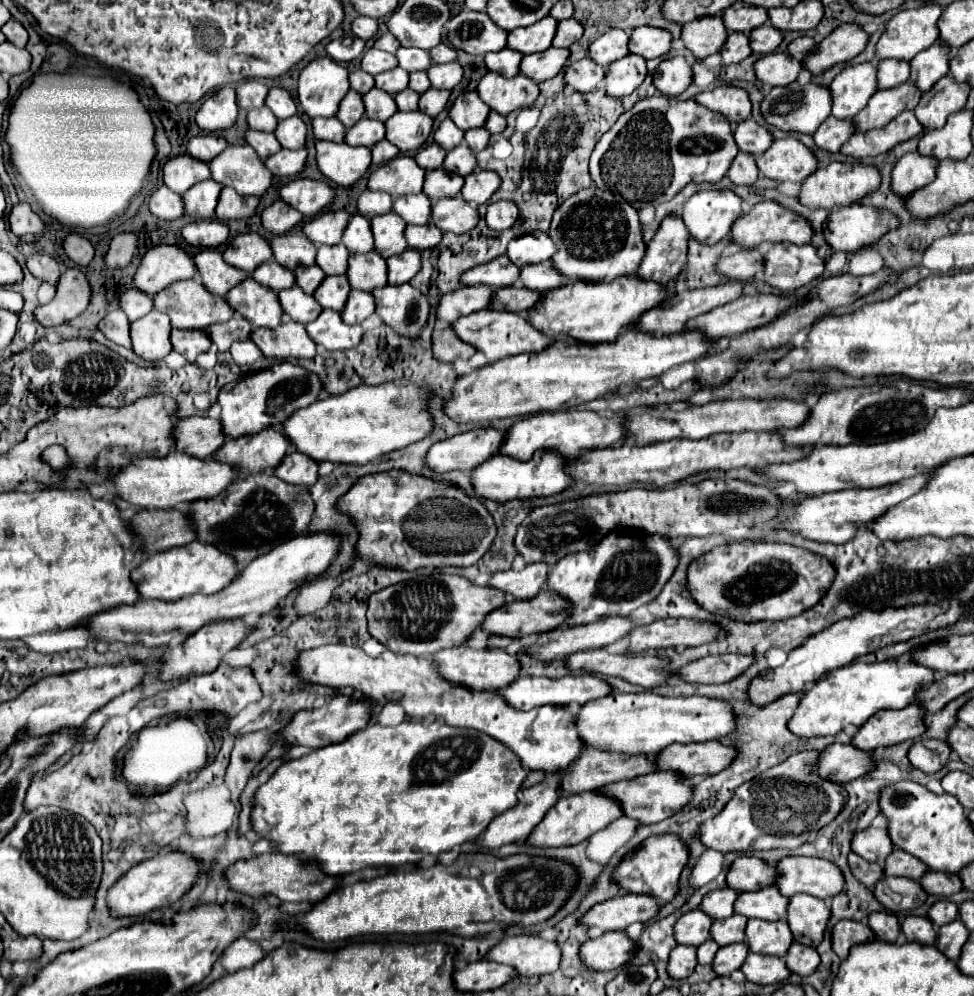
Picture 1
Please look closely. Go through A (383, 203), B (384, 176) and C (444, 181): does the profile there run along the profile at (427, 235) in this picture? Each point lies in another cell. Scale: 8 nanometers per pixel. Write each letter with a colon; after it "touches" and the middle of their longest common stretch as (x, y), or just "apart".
A: apart
B: apart
C: apart

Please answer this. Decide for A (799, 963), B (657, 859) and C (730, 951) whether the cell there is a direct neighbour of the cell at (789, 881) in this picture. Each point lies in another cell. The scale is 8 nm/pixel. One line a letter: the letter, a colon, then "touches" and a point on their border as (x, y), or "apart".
A: apart
B: apart
C: apart

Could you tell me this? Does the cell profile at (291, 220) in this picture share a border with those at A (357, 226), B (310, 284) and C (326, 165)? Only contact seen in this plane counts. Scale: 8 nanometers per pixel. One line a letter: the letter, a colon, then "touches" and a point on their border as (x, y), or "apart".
A: apart
B: apart
C: apart

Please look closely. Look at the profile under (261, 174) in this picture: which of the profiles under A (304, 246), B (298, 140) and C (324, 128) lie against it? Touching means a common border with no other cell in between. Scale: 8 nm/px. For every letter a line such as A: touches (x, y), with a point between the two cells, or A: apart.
A: apart
B: apart
C: apart

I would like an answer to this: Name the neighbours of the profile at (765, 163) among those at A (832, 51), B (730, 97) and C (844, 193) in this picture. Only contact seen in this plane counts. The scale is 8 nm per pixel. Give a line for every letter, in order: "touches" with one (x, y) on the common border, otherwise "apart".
A: apart
B: apart
C: touches (811, 173)

